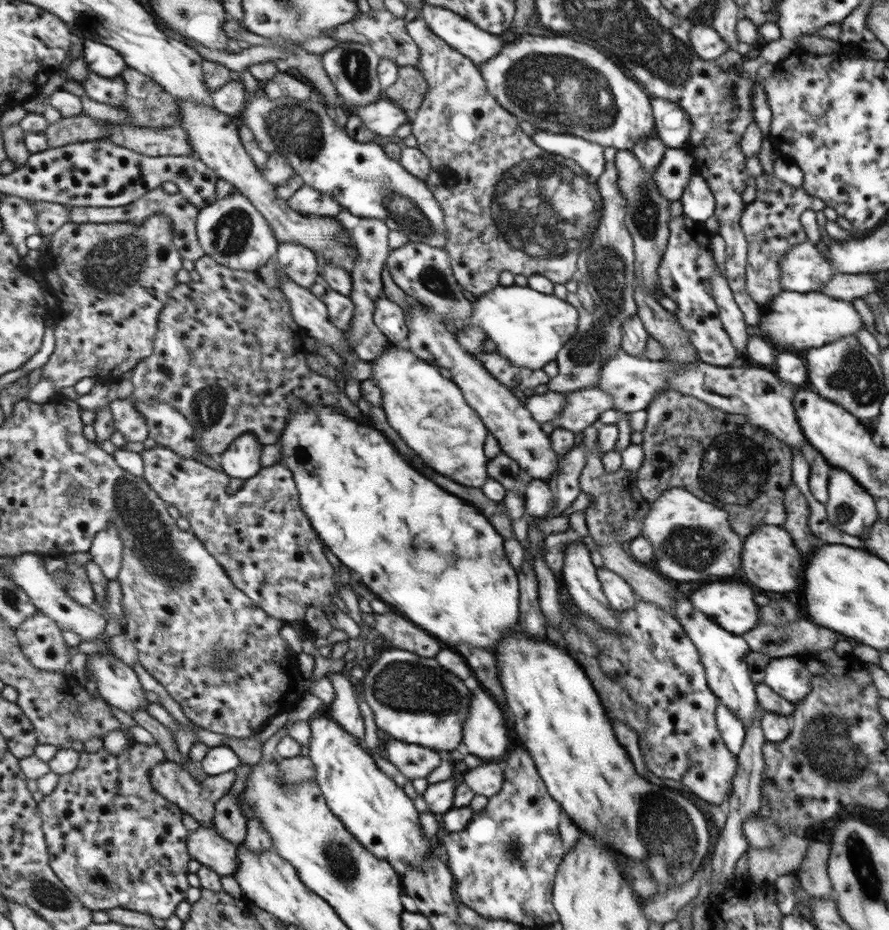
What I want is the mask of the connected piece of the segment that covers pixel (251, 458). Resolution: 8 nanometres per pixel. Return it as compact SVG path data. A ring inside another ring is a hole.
M248 433L234 442L219 460L229 476L245 481L255 478L265 469L263 455L264 444L256 435Z

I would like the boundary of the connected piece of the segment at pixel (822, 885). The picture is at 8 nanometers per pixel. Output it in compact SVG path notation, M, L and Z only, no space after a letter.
M818 841L808 844L806 856L796 871L796 876L809 896L816 898L833 897L832 883L827 871L830 856L829 845Z

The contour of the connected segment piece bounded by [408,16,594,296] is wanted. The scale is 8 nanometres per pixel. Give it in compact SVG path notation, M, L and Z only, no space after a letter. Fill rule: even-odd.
M421 16L408 24L408 33L415 41L418 49L421 50L422 60L418 64L417 70L426 83L428 83L425 100L422 102L420 110L416 114L411 115L410 126L412 127L412 134L418 143L417 147L430 159L430 174L428 174L425 183L433 191L438 203L441 204L442 211L445 212L446 229L449 232L448 244L446 244L444 250L449 254L450 265L458 284L476 296L482 295L482 293L486 293L491 288L498 286L498 274L504 272L504 270L508 270L508 272L512 272L514 275L522 274L522 276L527 277L536 274L546 276L554 284L565 284L569 280L575 279L579 272L577 269L577 259L580 256L579 251L582 250L585 239L589 237L589 217L594 210L594 201L589 195L586 197L583 193L577 195L577 193L573 192L571 184L568 181L574 176L571 169L562 166L557 170L552 165L551 160L542 157L543 148L535 145L533 138L523 132L520 120L516 116L513 116L506 108L502 107L502 104L498 103L496 97L490 94L490 90L486 88L484 74L480 74L478 66L474 66L475 62L436 35Z

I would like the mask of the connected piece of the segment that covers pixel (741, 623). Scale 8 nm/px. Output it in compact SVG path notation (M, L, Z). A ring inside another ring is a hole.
M716 582L716 584L708 584L702 586L698 590L694 590L689 597L689 602L694 609L704 612L708 618L713 618L724 630L737 635L744 635L748 631L754 630L758 626L758 608L754 603L754 592L744 586L744 584L732 584L732 582Z

